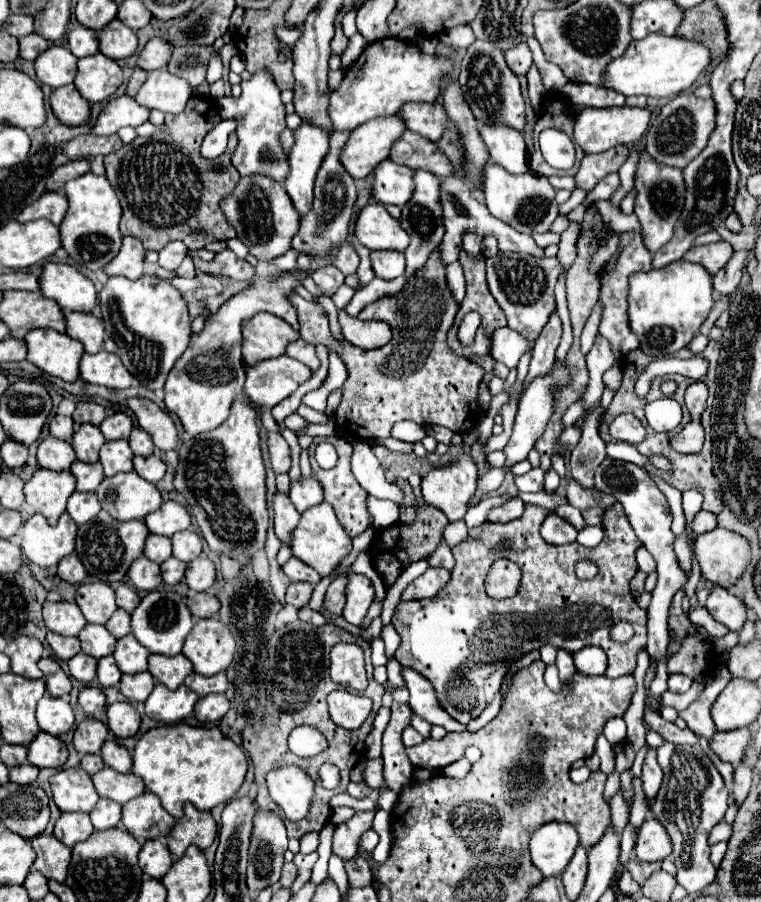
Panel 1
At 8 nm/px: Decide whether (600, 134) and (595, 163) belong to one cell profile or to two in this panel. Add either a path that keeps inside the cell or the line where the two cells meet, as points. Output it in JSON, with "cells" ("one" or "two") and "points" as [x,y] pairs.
{"cells":"two","points":[[585,155],[601,154],[602,152],[606,152],[606,150],[610,150],[610,148],[615,148],[619,145],[627,145]]}

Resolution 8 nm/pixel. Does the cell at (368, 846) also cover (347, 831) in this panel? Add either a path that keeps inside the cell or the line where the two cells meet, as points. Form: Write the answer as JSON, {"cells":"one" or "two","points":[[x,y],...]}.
{"cells":"two","points":[[359,852],[358,846],[362,834],[372,829]]}

